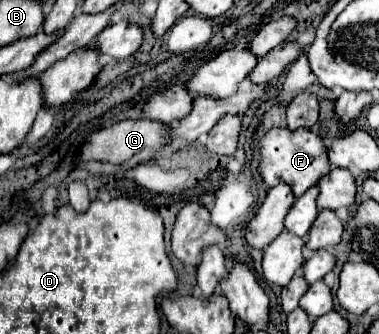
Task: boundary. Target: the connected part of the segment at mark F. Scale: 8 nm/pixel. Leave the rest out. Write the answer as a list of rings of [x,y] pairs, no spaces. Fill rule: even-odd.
[[[271,128],[259,142],[259,176],[265,180],[267,186],[277,186],[279,182],[285,182],[291,186],[295,196],[301,196],[305,190],[315,186],[321,176],[329,172],[329,160],[327,152],[323,146],[323,140],[319,134],[299,128],[299,130],[289,130],[289,128]]]

